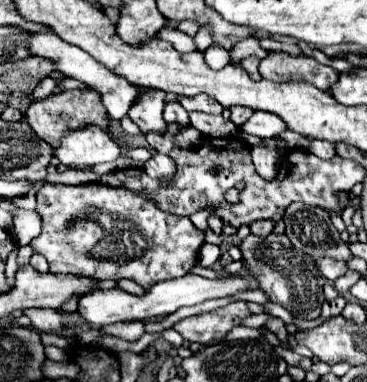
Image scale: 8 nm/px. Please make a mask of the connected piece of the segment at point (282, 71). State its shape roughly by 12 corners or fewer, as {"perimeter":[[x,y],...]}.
{"perimeter":[[271,52],[259,72],[273,82],[307,82],[329,92],[335,68],[309,56]]}

